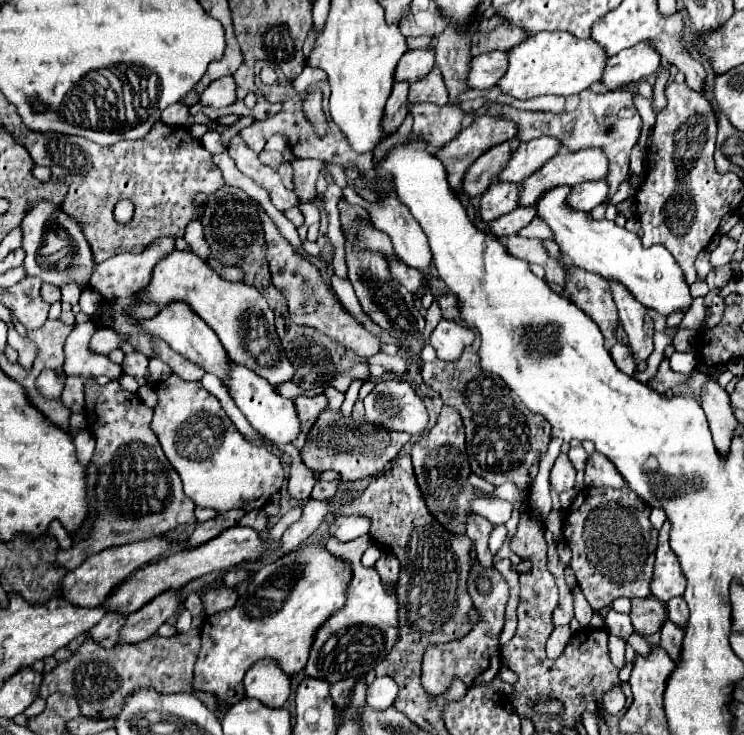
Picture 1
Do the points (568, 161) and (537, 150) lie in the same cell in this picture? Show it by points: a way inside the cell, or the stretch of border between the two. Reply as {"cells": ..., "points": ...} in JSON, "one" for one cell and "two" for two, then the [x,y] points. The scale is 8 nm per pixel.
{"cells":"two","points":[[521,183],[529,175],[534,174],[536,170],[540,170],[556,154],[559,154],[562,148]]}

